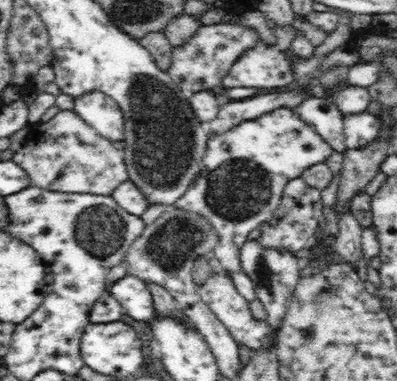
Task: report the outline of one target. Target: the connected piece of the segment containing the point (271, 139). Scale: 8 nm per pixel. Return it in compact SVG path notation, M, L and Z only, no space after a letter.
M276 108L266 112L255 120L245 120L239 126L230 128L223 134L211 134L207 148L200 164L199 174L189 183L187 190L180 196L172 208L195 213L209 221L213 231L217 233L219 242L211 253L222 265L223 273L234 283L236 290L249 301L257 298L255 285L241 271L241 248L248 242L249 233L264 223L267 223L278 210L286 184L302 176L310 166L323 163L333 154L333 148L325 142L312 126L290 108Z

